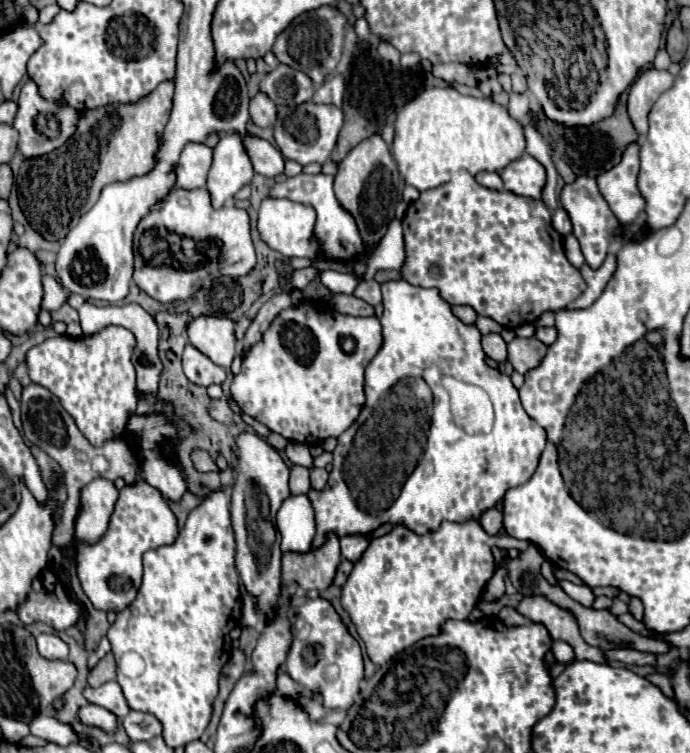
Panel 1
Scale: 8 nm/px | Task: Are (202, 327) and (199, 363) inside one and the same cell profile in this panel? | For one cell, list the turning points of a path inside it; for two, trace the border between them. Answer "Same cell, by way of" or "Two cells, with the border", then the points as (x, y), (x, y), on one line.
Two cells, with the border (188, 343), (193, 344), (195, 348), (199, 349), (199, 352), (208, 356), (215, 364), (228, 370)

